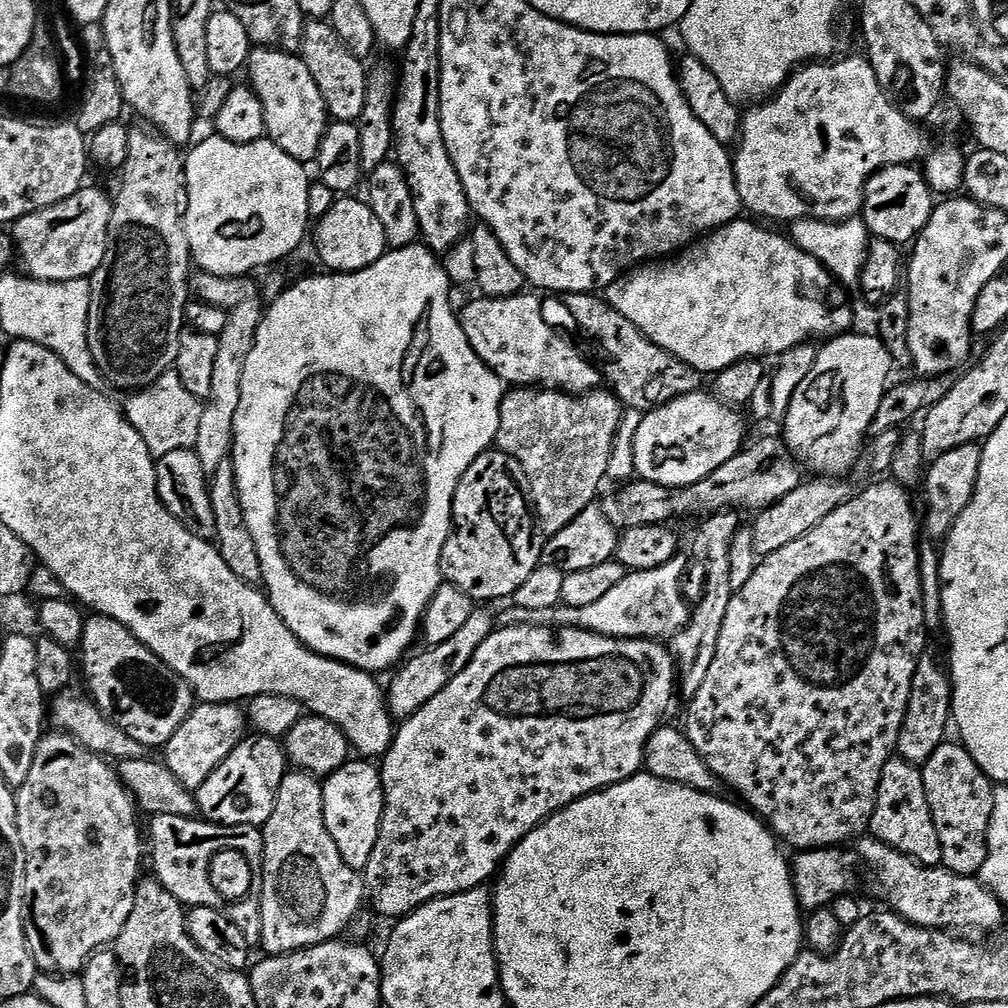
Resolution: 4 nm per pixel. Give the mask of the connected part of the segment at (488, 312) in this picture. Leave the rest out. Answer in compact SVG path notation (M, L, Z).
M521 294L510 298L479 298L472 300L463 309L459 309L460 325L478 358L486 362L508 386L539 386L541 388L554 388L561 392L579 394L582 392L595 392L601 387L602 372L596 368L567 340L559 336L550 325L544 321L544 312L540 309L540 300L536 296Z

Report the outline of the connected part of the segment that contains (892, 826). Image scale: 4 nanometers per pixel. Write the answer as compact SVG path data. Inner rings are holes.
M899 758L886 762L882 778L878 782L878 794L874 814L868 823L871 839L881 840L886 846L923 864L925 868L942 865L942 842L938 842L938 830L934 830L934 814L930 814L930 802L926 802L926 786L922 786L922 774L917 765Z

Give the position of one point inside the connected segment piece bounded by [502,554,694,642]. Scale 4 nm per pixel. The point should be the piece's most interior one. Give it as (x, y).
(654, 605)

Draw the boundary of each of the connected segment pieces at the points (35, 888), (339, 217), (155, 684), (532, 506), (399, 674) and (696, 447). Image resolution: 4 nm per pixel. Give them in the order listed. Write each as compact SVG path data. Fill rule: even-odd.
M59 730L49 731L38 742L38 750L34 754L34 764L30 766L30 774L26 777L26 782L18 789L16 793L16 825L18 826L18 838L24 847L24 933L26 934L26 942L28 943L28 953L32 955L32 960L35 962L37 969L44 974L80 974L83 973L84 965L88 963L88 959L94 953L107 949L109 946L115 945L116 939L122 934L122 926L126 926L126 918L130 918L130 910L134 910L134 898L136 897L136 886L141 879L140 873L140 832L142 836L142 824L136 821L138 817L138 809L134 803L133 797L130 795L127 788L120 783L120 778L117 769L103 756L96 756L90 750L86 750L80 745L77 740L70 736L65 736Z
M338 198L334 206L326 210L324 217L314 224L316 252L320 255L321 262L328 267L325 269L332 274L366 270L389 251L386 230L382 230L378 214L374 214L374 210L370 210L370 206L363 199L352 199L356 198Z
M89 615L84 622L84 633L78 652L79 655L84 655L82 676L84 672L85 678L88 679L87 691L96 705L106 713L108 719L113 720L122 730L126 730L126 734L130 734L134 742L142 742L145 749L163 749L174 734L174 730L178 730L178 726L182 726L182 722L186 722L186 718L192 713L192 687L178 673L170 670L166 662L159 660L122 622L109 616Z
M489 450L477 458L462 474L452 503L452 535L444 547L444 561L440 564L443 579L462 590L473 602L492 602L515 597L518 586L540 567L544 554L545 535L536 519L536 503L532 500L530 482L522 462L499 450Z
M473 607L466 626L462 626L462 630L456 631L447 642L429 647L424 650L428 652L420 652L417 656L409 655L395 669L396 677L386 684L386 699L388 711L397 721L403 722L414 714L418 714L418 710L422 710L422 706L426 706L426 702L430 702L430 698L434 698L434 694L446 690L446 686L450 686L450 682L454 682L454 678L458 678L458 674L462 674L462 670L466 670L466 666L470 666L470 658L474 658L474 654L478 654L478 646L482 646L482 642L486 642L486 638L490 638L490 634L495 632L498 627L498 616L495 616L488 608L491 607Z
M704 390L679 396L666 406L643 413L632 436L635 475L667 488L685 488L694 482L702 482L702 478L730 462L730 458L745 447L744 420L740 415L737 409L723 404Z

